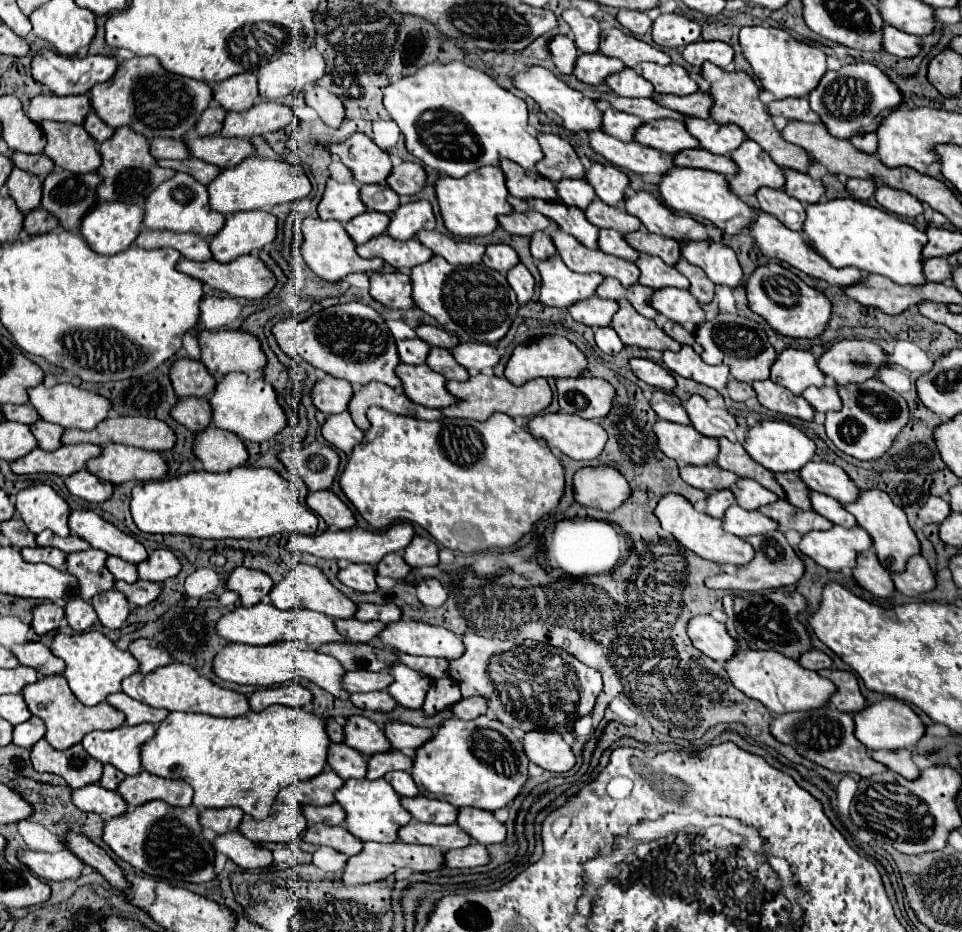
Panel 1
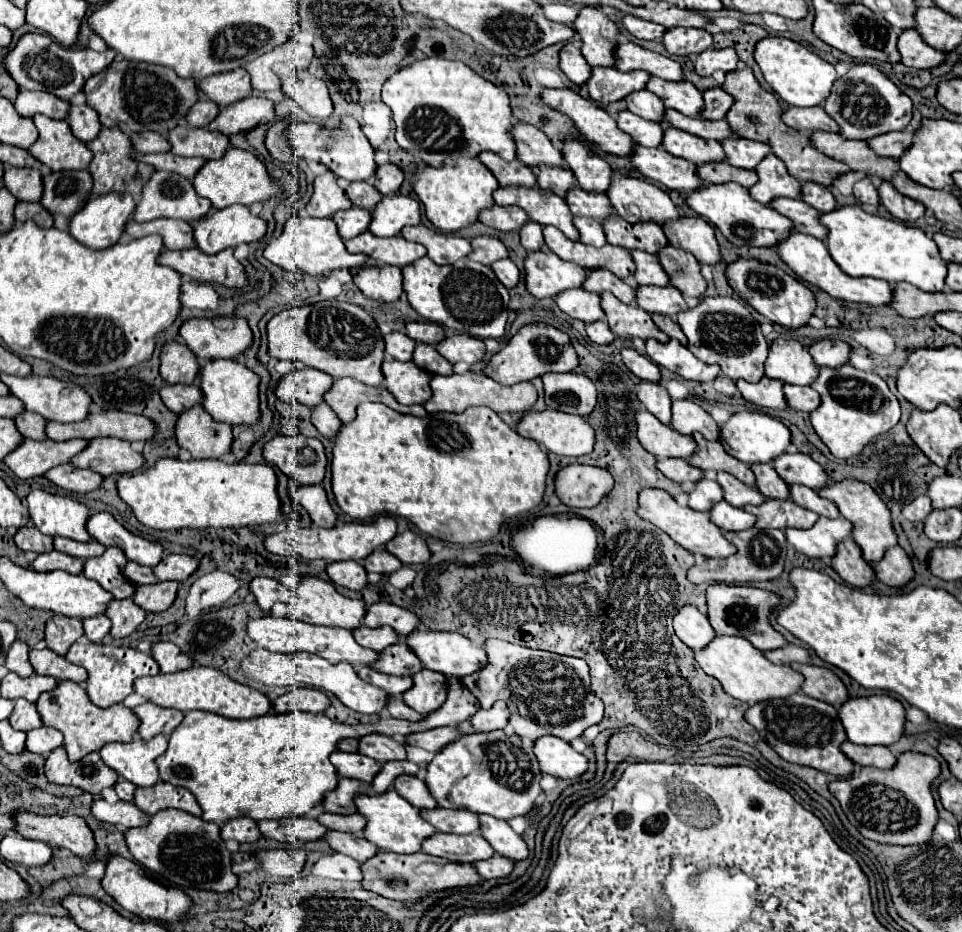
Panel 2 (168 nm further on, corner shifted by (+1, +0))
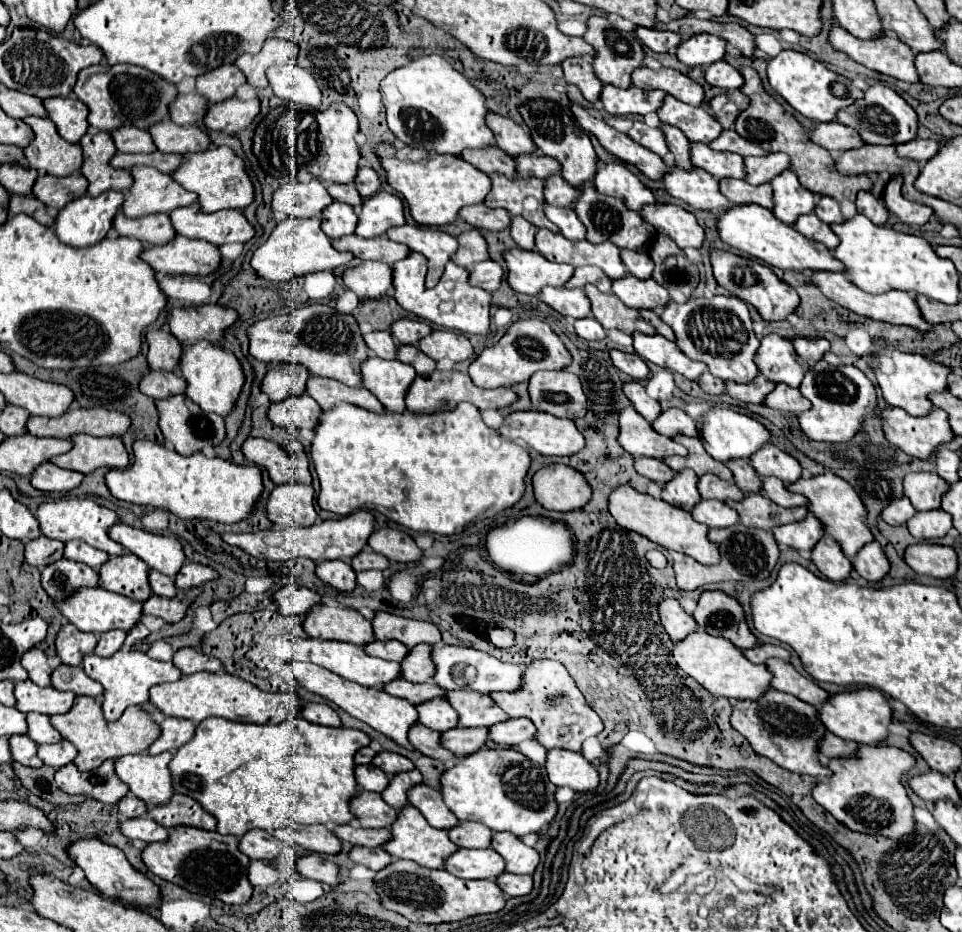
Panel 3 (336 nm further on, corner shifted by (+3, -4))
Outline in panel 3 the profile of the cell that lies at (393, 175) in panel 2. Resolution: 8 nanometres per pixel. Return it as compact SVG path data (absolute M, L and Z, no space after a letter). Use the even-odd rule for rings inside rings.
M361 166L359 172L357 172L357 176L355 176L355 186L357 186L357 192L361 194L361 198L369 198L373 192L379 190L381 180L379 180L379 176L375 174L373 168Z

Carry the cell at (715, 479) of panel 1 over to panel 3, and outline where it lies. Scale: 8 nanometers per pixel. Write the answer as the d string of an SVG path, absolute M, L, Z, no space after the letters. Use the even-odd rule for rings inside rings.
M637 458L635 470L641 476L645 476L653 482L659 482L659 484L669 482L669 478L673 476L673 470L669 470L669 466L665 466L661 460L655 460L655 458Z

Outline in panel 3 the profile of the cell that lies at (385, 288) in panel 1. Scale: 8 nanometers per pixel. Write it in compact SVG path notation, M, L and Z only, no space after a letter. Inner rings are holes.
M361 262L345 270L343 282L359 298L377 298L393 288L391 266L383 262Z

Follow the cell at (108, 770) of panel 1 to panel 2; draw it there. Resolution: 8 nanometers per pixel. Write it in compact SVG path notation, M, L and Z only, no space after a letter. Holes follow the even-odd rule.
M117 780L117 784L115 784L113 788L115 788L115 792L117 792L117 796L119 796L121 800L133 800L133 790L135 790L135 786L131 786L131 782L127 782L127 780Z

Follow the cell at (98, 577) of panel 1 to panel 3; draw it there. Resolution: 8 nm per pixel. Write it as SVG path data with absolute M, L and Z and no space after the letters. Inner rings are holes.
M131 552L109 558L99 568L99 586L139 602L145 602L153 594L149 586L149 566Z

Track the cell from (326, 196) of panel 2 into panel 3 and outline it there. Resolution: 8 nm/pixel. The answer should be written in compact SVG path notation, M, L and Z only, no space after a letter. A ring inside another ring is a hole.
M313 178L307 184L293 182L287 188L283 186L283 188L275 190L271 210L275 214L277 210L281 212L283 208L287 208L287 212L297 218L313 218L313 216L321 218L323 208L329 206L331 200L333 198L327 194L325 186L317 178Z

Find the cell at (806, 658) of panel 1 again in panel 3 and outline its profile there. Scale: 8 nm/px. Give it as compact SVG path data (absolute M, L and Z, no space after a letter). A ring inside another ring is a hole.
M759 644L755 648L749 648L749 650L741 650L741 654L745 654L747 660L755 662L755 664L761 664L765 662L767 658L781 658L781 660L789 660L789 652L781 646L773 646L773 644Z

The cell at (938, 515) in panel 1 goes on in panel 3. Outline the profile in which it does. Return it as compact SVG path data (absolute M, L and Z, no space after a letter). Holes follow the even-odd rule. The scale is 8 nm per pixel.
M899 498L899 500L893 500L891 504L887 504L883 510L881 510L881 518L887 522L887 524L905 524L911 516L915 514L915 508L913 504L907 500L907 498Z

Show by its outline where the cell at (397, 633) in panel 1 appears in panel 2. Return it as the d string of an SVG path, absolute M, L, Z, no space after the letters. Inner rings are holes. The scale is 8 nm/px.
M413 630L411 634L407 634L405 638L401 638L401 642L405 642L415 656L421 660L421 664L429 670L441 672L445 676L453 674L457 678L463 678L463 674L473 674L475 670L479 670L479 666L483 666L485 662L485 650L481 646L473 646L471 640L467 640L465 636L457 634L457 632L435 632L435 630Z

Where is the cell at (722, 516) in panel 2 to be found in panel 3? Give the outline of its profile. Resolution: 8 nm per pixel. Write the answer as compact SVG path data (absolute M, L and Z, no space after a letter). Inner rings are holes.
M701 500L691 510L693 518L709 528L725 528L737 524L737 512L721 500Z

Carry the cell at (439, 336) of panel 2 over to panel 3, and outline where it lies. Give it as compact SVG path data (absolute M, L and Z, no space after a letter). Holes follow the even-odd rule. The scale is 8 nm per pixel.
M403 318L403 320L397 320L391 324L391 334L399 344L417 344L429 332L431 332L429 324L409 320L409 318Z

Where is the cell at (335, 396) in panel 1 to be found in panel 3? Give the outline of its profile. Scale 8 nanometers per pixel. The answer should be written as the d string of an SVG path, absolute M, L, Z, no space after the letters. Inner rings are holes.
M271 364L261 382L261 390L271 402L281 402L287 396L303 394L309 372L301 364Z

